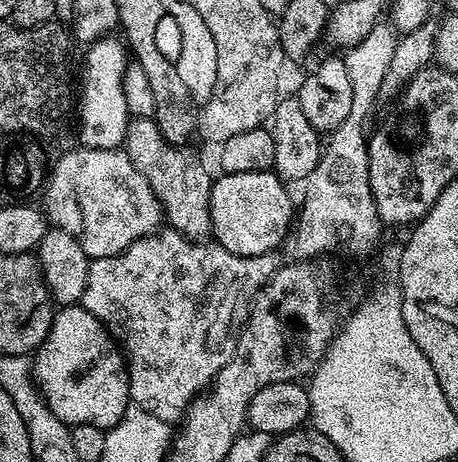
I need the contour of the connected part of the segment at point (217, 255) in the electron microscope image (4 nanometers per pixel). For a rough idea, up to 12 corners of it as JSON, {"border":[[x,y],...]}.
{"border":[[164,228],[91,259],[79,305],[131,405],[179,423],[280,269]]}

